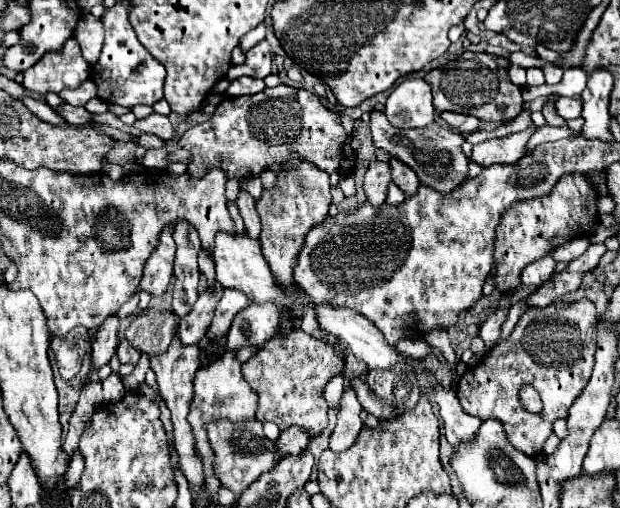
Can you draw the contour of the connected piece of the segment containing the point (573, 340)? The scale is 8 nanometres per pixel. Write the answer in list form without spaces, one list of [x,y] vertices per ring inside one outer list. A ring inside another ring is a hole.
[[[582,298],[576,302],[552,302],[544,308],[526,310],[518,320],[512,336],[508,340],[498,342],[498,346],[484,360],[468,368],[466,374],[460,378],[456,386],[456,394],[464,412],[480,420],[486,420],[486,418],[502,420],[508,440],[518,450],[522,450],[530,458],[540,456],[544,442],[552,434],[554,420],[566,418],[566,412],[570,410],[578,392],[582,392],[582,388],[586,386],[586,380],[590,378],[590,372],[594,366],[594,336],[596,336],[596,306],[588,298]],[[524,386],[532,386],[540,394],[540,400],[544,406],[540,414],[532,414],[522,406],[520,390]]]

